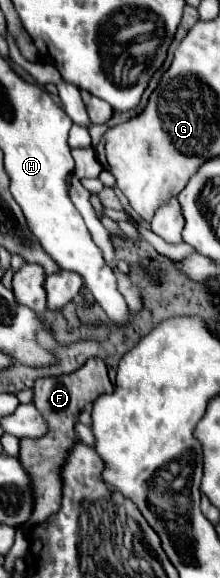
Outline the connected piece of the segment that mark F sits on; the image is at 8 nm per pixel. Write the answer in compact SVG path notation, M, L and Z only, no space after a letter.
M91 357L83 367L69 375L61 377L41 377L33 385L33 403L37 411L47 421L47 433L39 439L21 439L19 461L29 473L29 481L33 481L33 517L29 523L43 523L49 515L57 513L61 507L61 477L59 467L65 461L69 447L75 443L75 419L87 401L95 401L101 393L111 393L113 385L107 375L105 361L99 357Z

